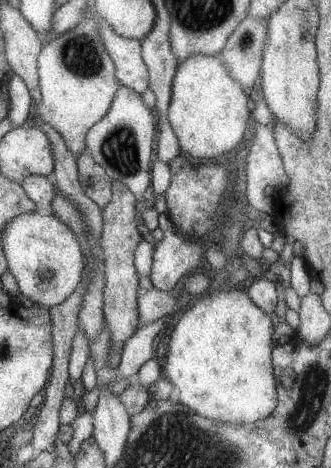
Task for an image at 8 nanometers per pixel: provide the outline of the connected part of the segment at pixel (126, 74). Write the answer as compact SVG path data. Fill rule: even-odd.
M100 18L98 33L106 53L114 66L119 85L128 88L136 95L142 94L147 84L147 69L140 57L141 42L117 36L113 29Z

